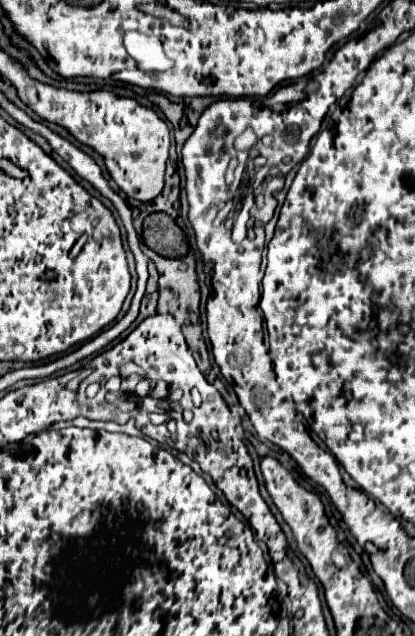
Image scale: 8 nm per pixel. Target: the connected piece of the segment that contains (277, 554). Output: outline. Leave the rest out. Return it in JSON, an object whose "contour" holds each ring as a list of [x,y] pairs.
{"contour":[[[283,532],[277,534],[275,540],[271,538],[271,540],[265,540],[265,542],[269,544],[268,552],[272,562],[279,562],[287,556],[288,543],[285,540],[285,536],[283,536]]]}

